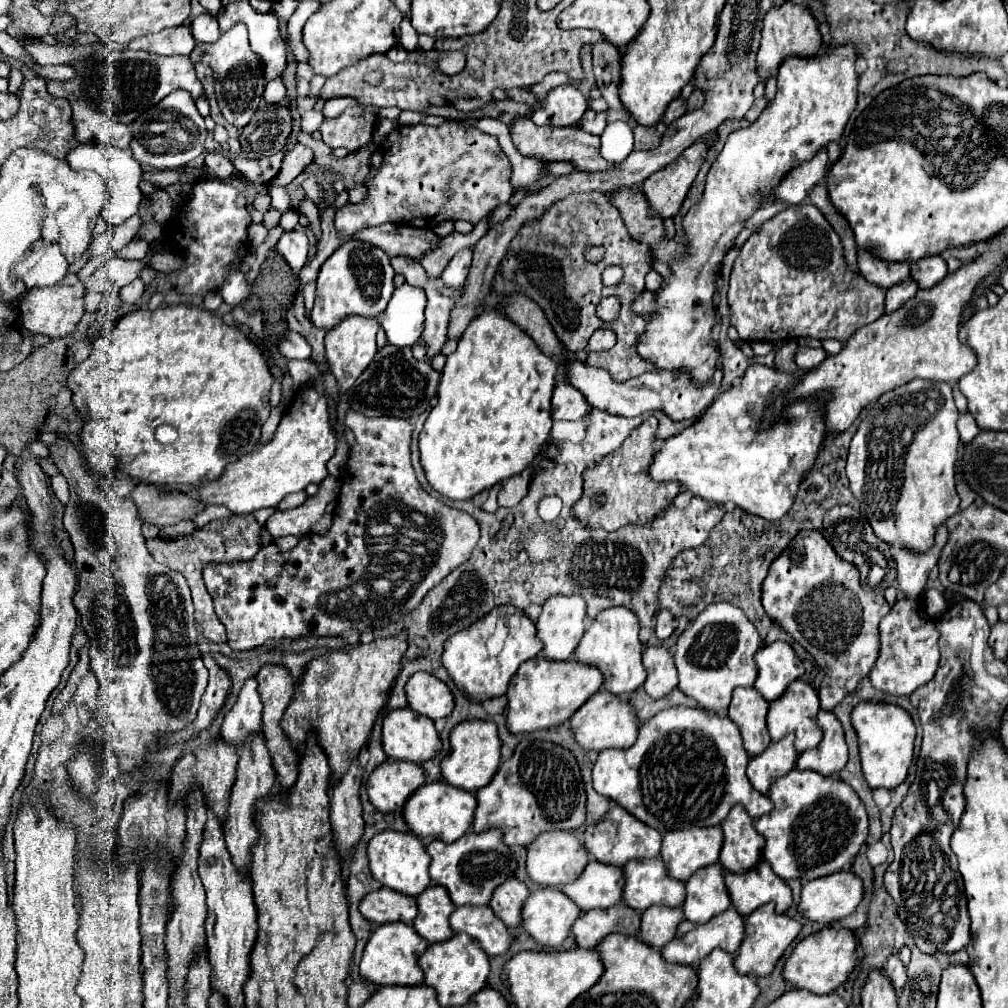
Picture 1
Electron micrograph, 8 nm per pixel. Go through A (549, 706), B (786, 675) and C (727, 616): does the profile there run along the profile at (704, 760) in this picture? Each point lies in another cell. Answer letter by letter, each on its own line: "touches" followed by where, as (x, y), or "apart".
A: apart
B: apart
C: touches (710, 711)

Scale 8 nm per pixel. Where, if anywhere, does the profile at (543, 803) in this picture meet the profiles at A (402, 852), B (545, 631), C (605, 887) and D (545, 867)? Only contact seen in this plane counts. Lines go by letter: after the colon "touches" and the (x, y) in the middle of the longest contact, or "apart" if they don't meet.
A: apart
B: apart
C: apart
D: touches (553, 830)

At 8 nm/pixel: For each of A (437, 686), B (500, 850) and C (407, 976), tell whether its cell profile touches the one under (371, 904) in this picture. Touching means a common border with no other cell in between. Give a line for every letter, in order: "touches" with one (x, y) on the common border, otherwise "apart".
A: apart
B: apart
C: touches (393, 922)

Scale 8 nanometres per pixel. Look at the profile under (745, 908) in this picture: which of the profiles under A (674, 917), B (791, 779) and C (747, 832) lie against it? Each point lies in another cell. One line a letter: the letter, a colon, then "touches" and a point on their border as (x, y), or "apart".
A: apart
B: touches (773, 870)
C: touches (744, 871)

